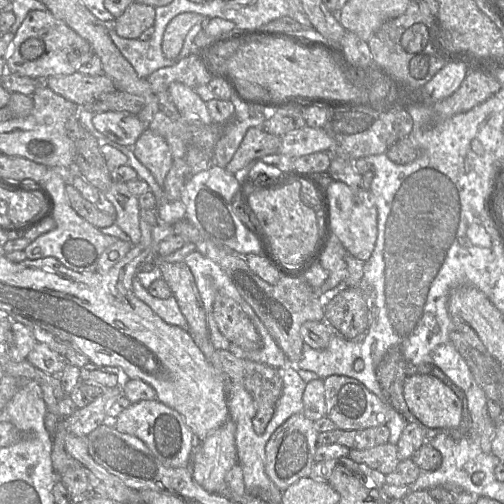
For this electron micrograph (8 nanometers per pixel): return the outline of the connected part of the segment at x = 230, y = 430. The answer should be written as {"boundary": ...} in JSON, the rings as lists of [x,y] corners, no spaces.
{"boundary":[[[229,418],[205,439],[195,442],[191,455],[192,477],[210,493],[226,493],[225,476],[238,463],[235,430]]]}

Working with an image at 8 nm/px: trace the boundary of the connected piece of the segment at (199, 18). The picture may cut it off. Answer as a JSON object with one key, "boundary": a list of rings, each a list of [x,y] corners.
{"boundary":[[[181,13],[175,16],[166,26],[162,39],[162,52],[168,59],[176,58],[184,40],[190,29],[196,25],[201,24],[204,29],[211,18],[196,14],[196,13]]]}

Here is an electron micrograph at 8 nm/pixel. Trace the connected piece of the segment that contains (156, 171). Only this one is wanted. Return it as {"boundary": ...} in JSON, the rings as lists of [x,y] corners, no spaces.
{"boundary":[[[146,129],[135,142],[133,153],[163,188],[173,161],[166,140],[160,134]]]}

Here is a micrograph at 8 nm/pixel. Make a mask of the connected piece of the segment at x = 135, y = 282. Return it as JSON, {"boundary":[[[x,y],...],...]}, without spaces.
{"boundary":[[[134,276],[132,280],[132,289],[135,296],[149,306],[164,322],[188,331],[187,321],[174,296],[170,296],[167,299],[152,296],[148,290],[142,286],[136,276]]]}

